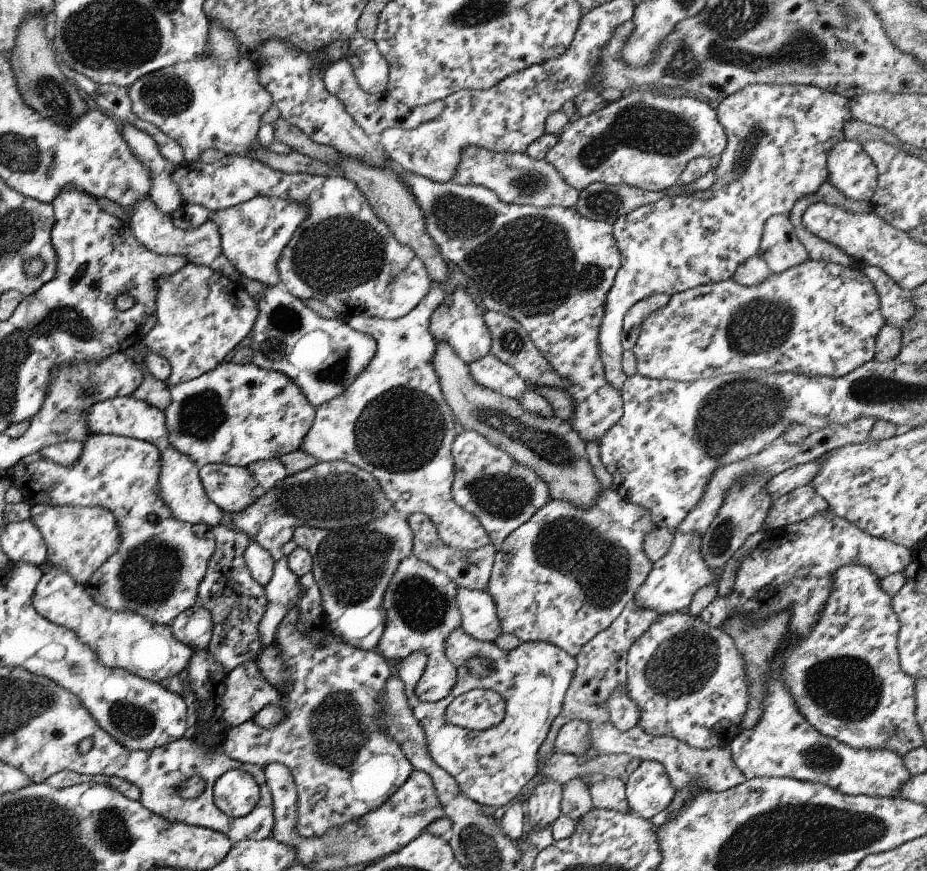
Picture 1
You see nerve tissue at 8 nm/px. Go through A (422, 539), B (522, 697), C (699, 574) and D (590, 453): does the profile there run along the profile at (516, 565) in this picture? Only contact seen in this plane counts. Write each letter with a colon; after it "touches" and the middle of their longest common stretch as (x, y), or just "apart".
A: touches (490, 568)
B: touches (549, 643)
C: touches (642, 581)
D: touches (576, 506)

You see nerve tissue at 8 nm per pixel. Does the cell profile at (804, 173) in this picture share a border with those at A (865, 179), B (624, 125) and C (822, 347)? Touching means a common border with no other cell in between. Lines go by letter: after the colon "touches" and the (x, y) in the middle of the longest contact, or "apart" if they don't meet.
A: touches (827, 155)
B: touches (722, 131)
C: touches (700, 284)

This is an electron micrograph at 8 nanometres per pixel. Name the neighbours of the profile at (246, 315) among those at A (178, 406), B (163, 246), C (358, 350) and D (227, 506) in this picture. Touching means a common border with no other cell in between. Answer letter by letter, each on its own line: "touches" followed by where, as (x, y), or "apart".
A: touches (195, 377)
B: touches (214, 270)
C: touches (255, 318)
D: apart

